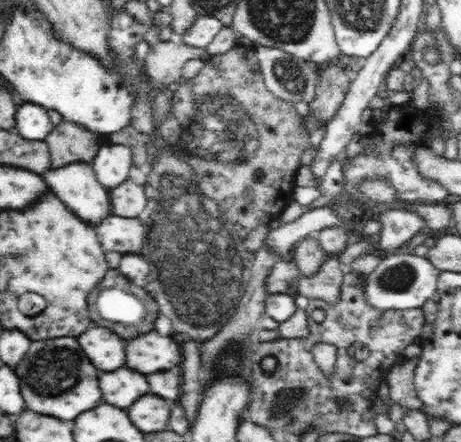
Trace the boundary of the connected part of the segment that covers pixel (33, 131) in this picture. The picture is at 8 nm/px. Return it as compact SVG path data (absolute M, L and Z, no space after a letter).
M24 104L20 106L20 114L16 114L16 128L20 136L28 140L44 140L54 128L50 122L48 112L42 106L36 104Z

